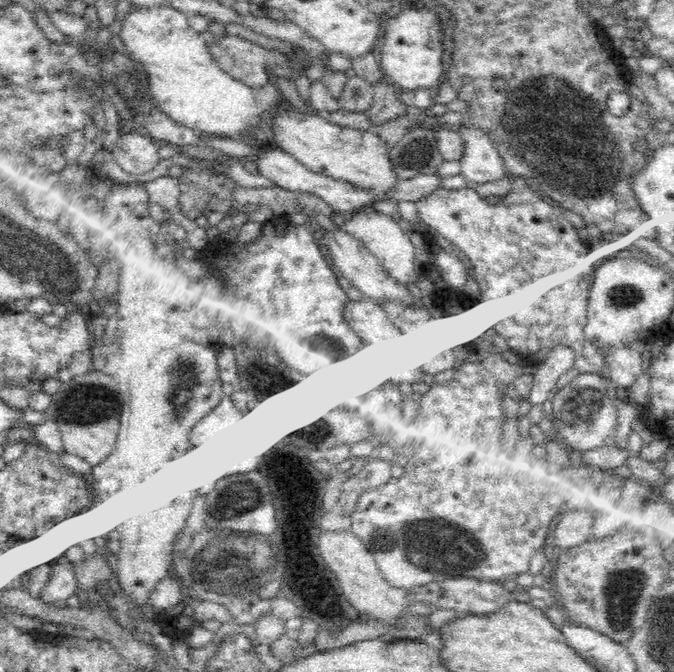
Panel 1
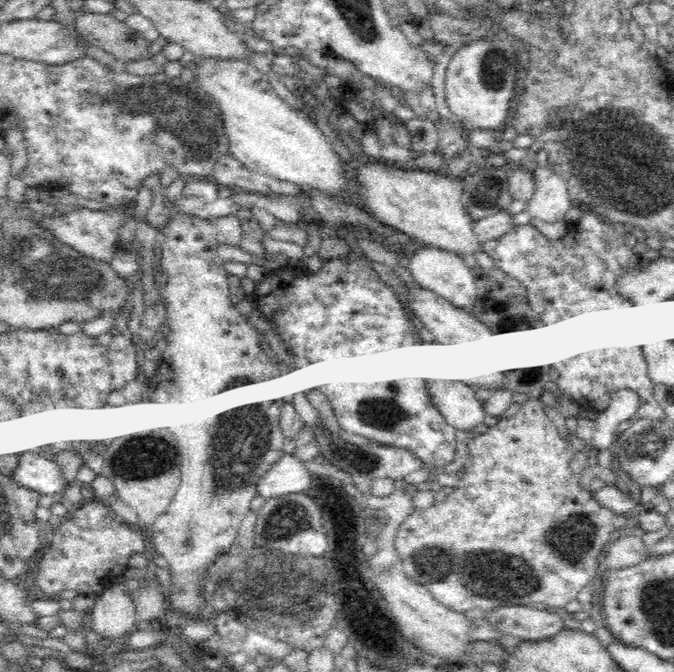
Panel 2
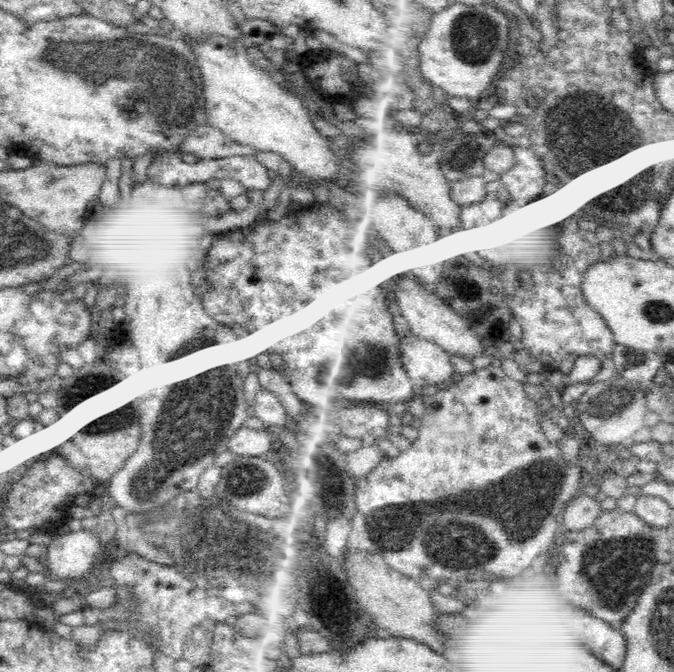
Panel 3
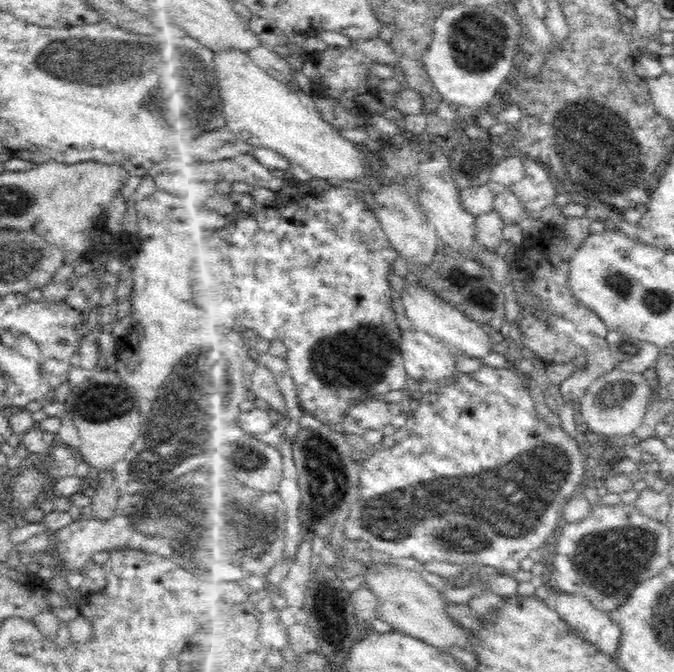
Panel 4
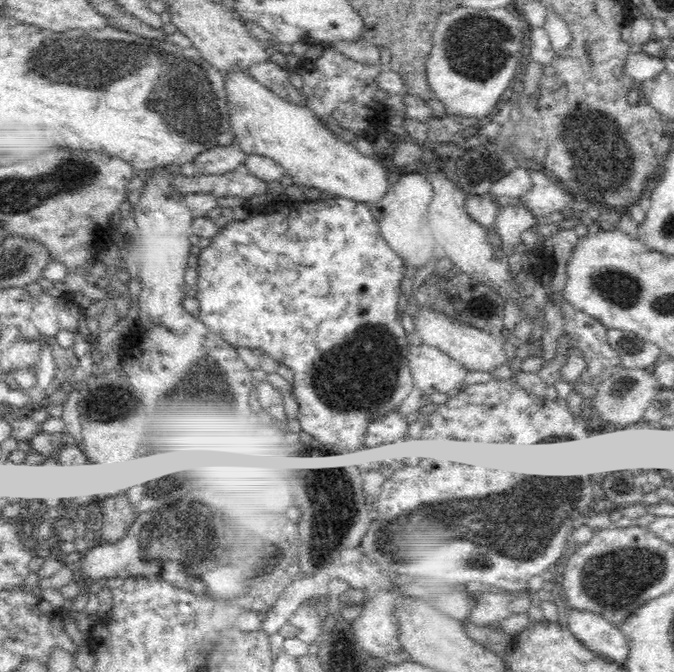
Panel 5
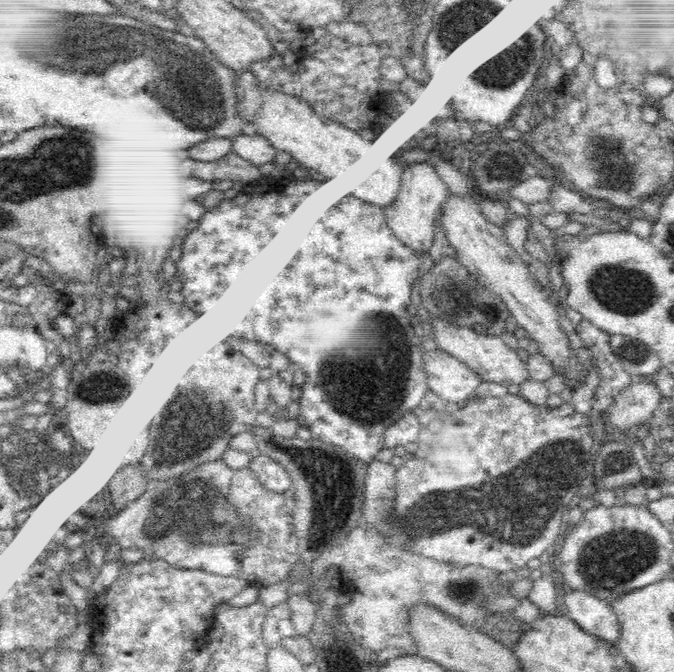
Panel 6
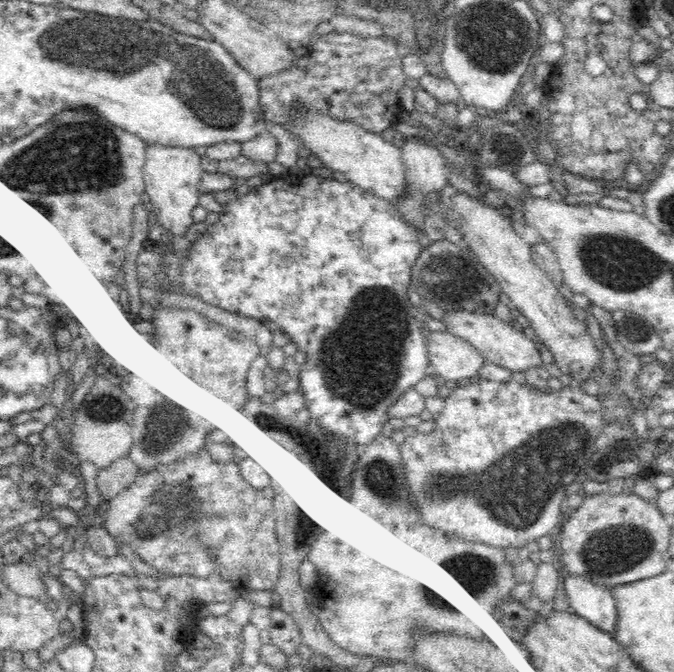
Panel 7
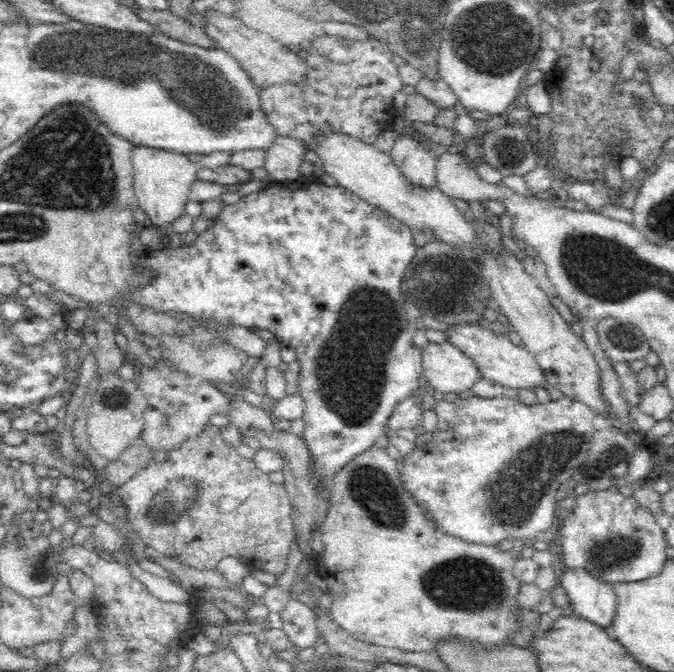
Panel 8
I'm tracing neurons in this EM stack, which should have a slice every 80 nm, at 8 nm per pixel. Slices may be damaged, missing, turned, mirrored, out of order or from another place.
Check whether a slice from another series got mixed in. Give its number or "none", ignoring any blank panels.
none

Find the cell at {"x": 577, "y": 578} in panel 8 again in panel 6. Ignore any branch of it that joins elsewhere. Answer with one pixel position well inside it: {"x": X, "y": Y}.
{"x": 591, "y": 615}

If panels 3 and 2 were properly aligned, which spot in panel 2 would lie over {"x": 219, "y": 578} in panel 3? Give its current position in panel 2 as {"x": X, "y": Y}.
{"x": 271, "y": 617}

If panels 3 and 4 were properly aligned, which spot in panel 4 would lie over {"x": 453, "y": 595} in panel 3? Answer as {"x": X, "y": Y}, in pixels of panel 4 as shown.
{"x": 447, "y": 585}

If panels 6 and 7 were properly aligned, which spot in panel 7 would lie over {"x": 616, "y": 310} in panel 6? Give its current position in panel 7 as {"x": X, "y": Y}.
{"x": 617, "y": 289}

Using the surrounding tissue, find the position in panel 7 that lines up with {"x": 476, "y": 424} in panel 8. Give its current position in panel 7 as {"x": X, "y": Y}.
{"x": 487, "y": 412}

